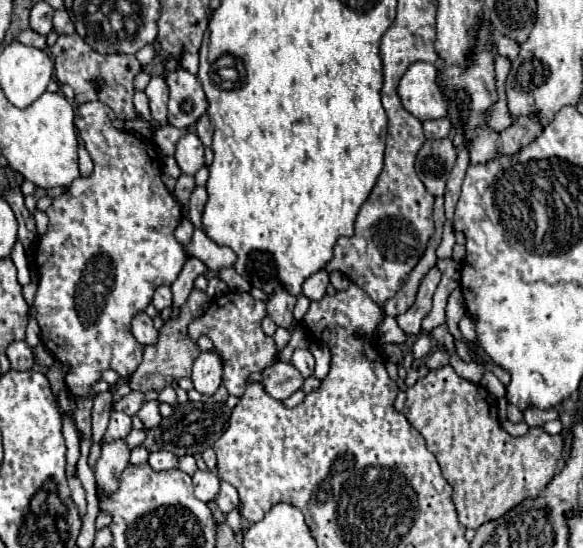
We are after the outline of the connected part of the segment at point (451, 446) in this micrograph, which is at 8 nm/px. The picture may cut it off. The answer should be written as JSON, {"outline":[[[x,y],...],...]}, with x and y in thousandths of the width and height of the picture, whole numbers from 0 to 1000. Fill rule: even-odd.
{"outline":[[[774,666],[750,677],[736,677],[732,688],[719,692],[698,710],[698,732],[691,746],[698,768],[729,797],[732,819],[750,834],[750,845],[763,874],[777,889],[777,911],[791,958],[818,965],[822,958],[863,943],[870,932],[887,925],[901,911],[918,911],[959,863],[966,841],[966,801],[962,794],[942,794],[931,779],[907,779],[904,794],[873,794],[852,765],[852,732],[832,706],[791,692]]]}

